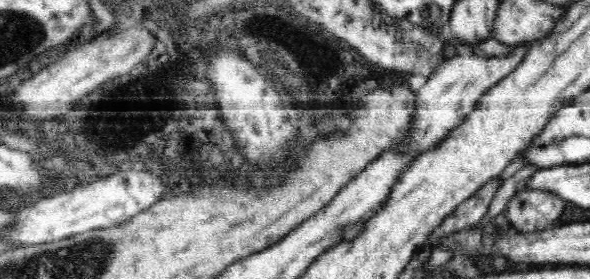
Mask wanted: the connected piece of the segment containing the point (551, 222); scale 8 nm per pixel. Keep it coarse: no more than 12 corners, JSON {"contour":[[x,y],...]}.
{"contour":[[519,188],[505,210],[515,230],[541,234],[557,224],[565,200]]}

